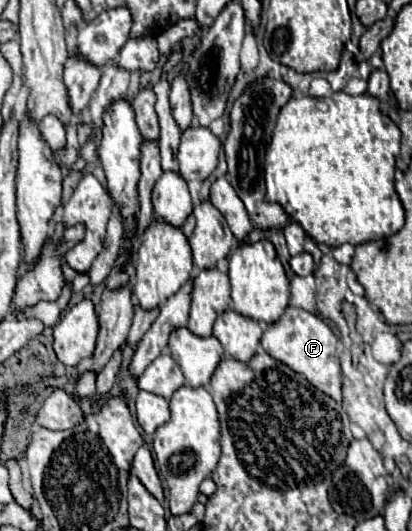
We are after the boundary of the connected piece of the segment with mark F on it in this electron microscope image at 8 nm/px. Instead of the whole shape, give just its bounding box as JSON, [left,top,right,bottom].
[262,306,342,402]

